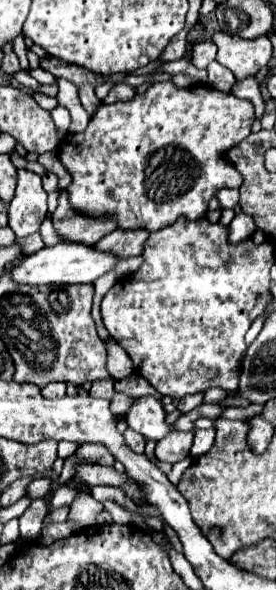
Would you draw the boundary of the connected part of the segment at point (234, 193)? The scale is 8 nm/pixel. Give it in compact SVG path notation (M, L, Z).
M223 189L221 193L217 193L217 199L219 199L221 207L233 209L239 203L239 189Z

